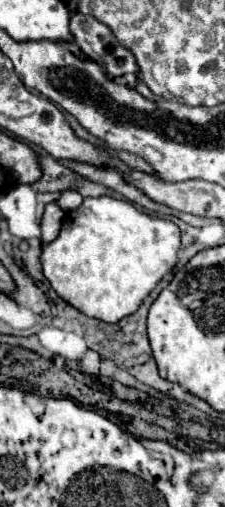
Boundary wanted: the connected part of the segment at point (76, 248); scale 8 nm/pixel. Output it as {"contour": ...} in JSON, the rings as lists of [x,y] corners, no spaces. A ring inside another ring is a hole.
{"contour":[[[99,196],[99,198],[85,198],[79,208],[65,214],[61,234],[57,240],[43,246],[41,262],[45,278],[49,280],[51,288],[67,304],[71,304],[73,308],[91,318],[117,324],[121,318],[137,312],[141,302],[159,284],[159,280],[175,268],[179,246],[181,246],[179,228],[171,220],[153,218],[137,210],[127,200]]]}

